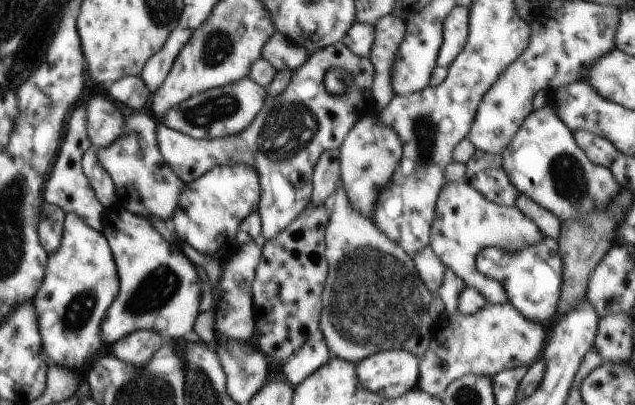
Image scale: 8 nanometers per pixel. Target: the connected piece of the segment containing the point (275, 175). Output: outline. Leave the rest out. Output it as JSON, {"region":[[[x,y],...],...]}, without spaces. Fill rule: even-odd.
{"region":[[[337,42],[310,54],[309,59],[291,75],[286,90],[269,99],[267,106],[242,134],[216,140],[196,140],[157,120],[157,145],[164,162],[185,185],[215,166],[252,163],[262,190],[257,211],[261,235],[270,242],[307,209],[313,193],[313,172],[322,153],[341,149],[353,126],[375,111],[372,83],[373,66],[369,59],[358,58],[342,42]],[[331,68],[341,68],[356,75],[356,91],[344,98],[329,95],[325,91],[324,77]]]}

